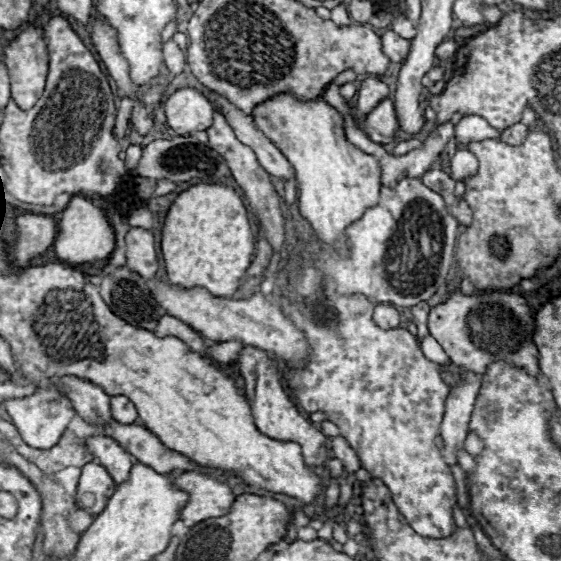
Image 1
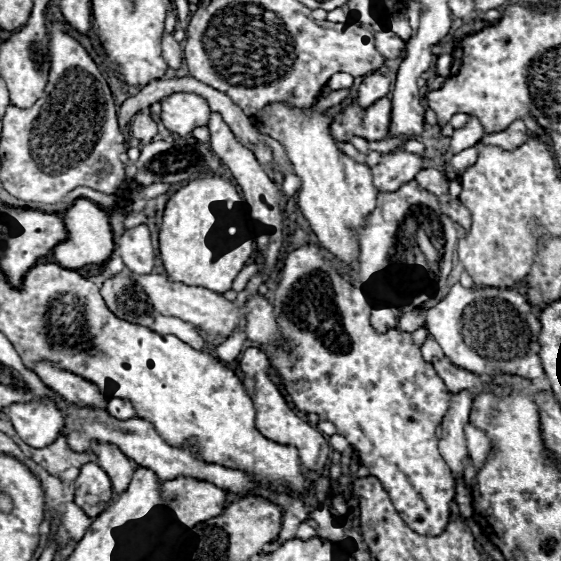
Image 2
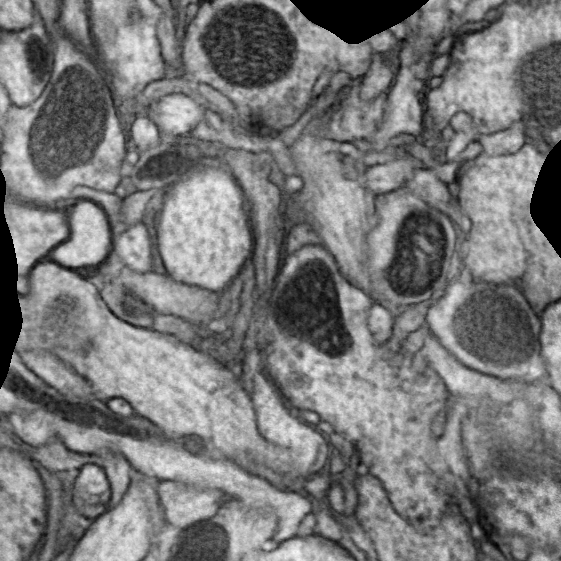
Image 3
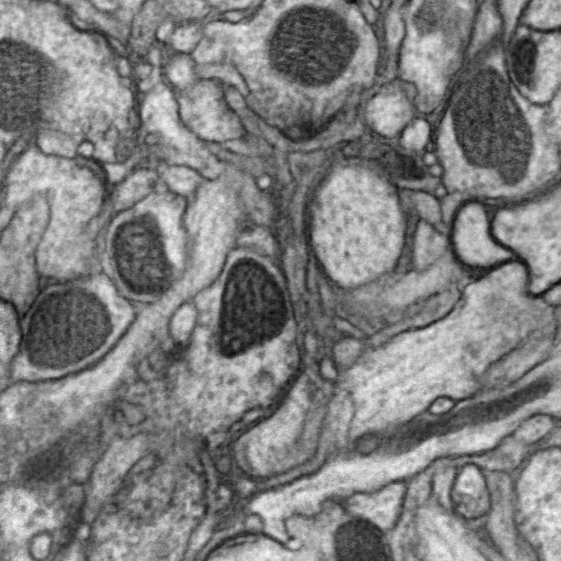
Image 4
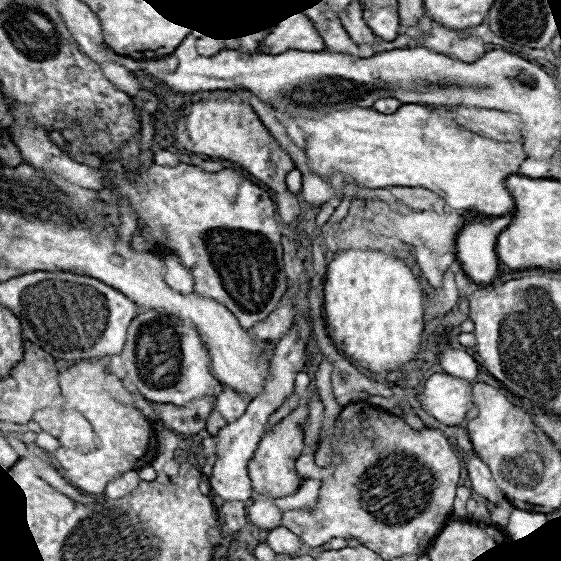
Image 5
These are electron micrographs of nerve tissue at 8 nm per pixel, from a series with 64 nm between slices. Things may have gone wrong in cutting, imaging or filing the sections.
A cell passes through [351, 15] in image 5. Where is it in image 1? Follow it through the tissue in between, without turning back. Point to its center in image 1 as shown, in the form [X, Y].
[110, 454]

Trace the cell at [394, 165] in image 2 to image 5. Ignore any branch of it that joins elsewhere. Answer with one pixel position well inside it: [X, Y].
[231, 402]

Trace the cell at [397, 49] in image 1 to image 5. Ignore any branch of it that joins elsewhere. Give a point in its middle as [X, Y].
[282, 540]

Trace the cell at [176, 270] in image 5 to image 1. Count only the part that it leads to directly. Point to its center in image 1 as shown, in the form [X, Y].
[387, 317]

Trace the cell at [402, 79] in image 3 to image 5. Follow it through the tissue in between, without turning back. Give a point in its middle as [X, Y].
[236, 440]

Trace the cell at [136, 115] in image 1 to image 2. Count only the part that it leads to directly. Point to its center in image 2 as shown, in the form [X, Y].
[144, 129]

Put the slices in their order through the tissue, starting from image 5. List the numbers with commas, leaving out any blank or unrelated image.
5, 4, 3, 2, 1

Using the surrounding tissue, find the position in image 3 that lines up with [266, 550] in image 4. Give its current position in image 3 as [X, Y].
[294, 550]

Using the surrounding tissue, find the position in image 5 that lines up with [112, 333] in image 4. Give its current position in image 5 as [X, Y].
[105, 293]

